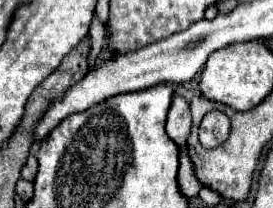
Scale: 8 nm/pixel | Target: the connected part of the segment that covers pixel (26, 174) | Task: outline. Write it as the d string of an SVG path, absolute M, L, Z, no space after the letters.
M29 155L25 166L21 171L21 178L26 181L34 181L38 169L38 162L35 156Z

